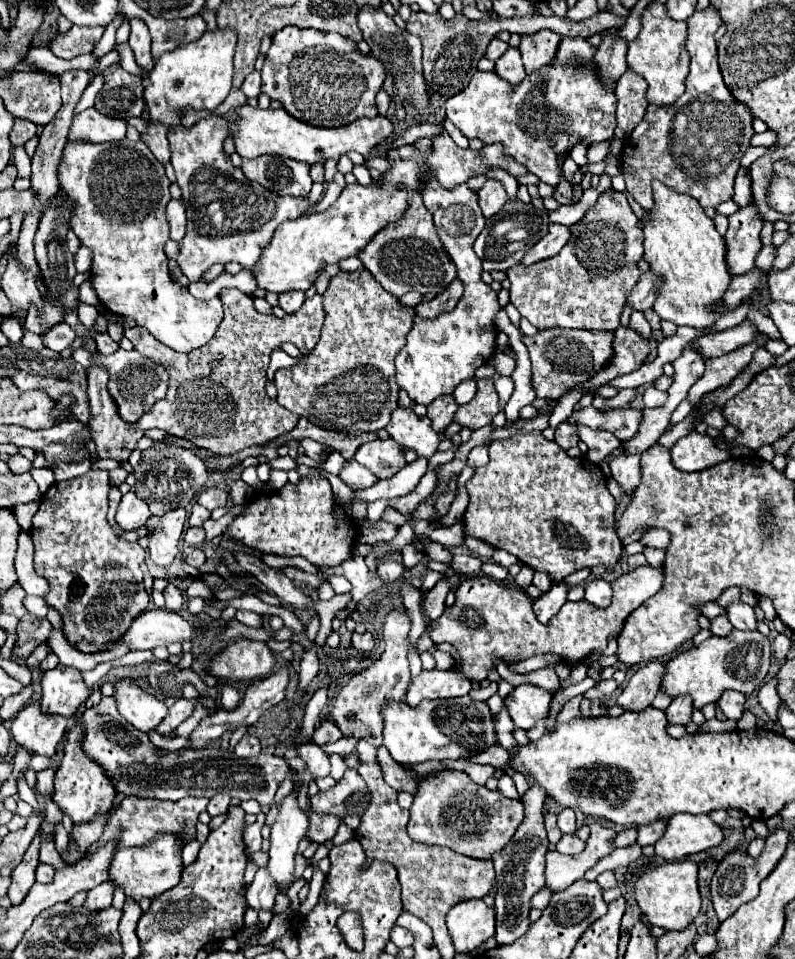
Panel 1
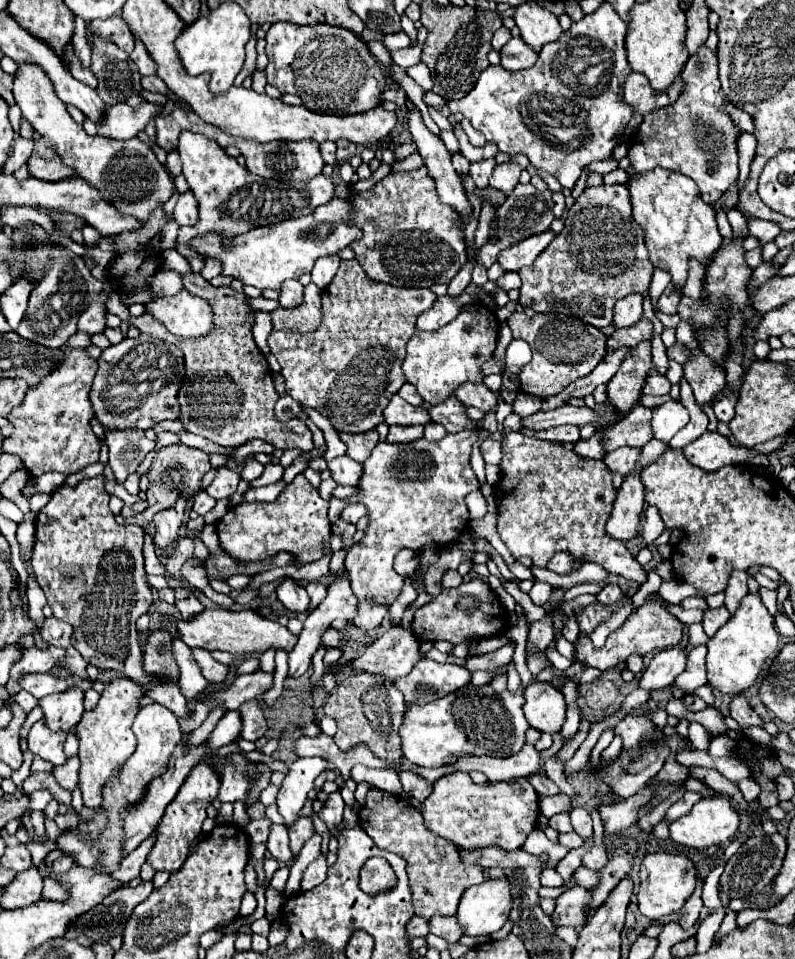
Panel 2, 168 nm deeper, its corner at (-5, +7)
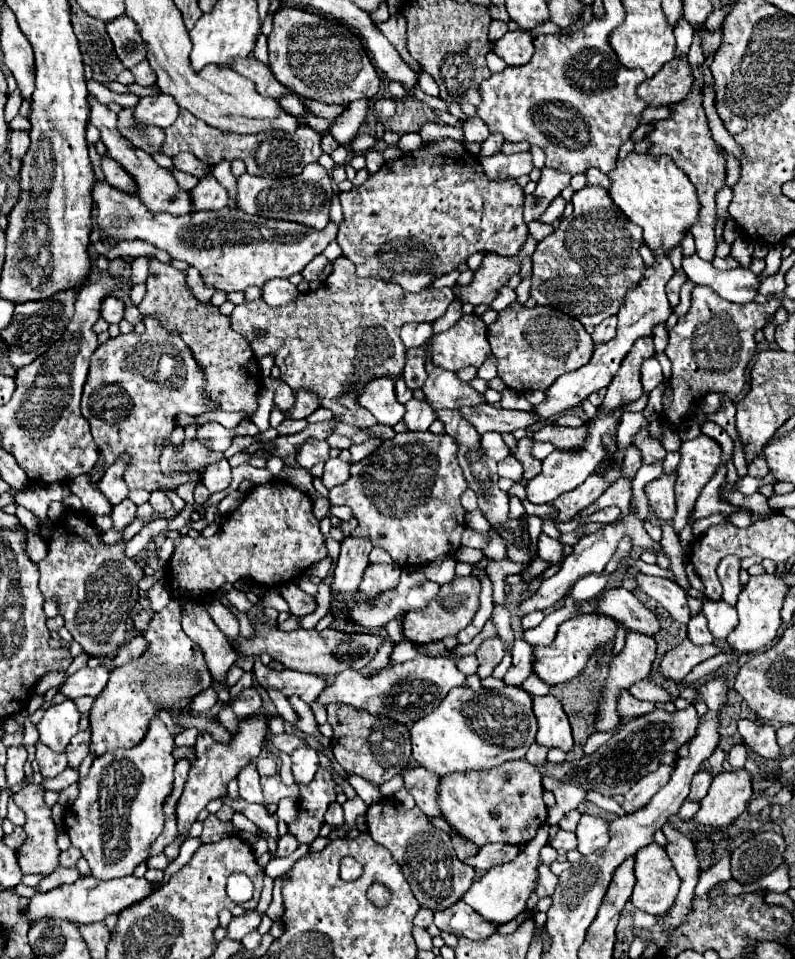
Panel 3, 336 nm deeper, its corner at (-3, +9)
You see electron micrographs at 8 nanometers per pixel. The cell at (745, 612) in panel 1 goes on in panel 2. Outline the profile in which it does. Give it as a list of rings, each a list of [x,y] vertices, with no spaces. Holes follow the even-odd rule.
[[[734,571],[732,573],[732,577],[730,577],[730,581],[728,581],[728,587],[726,587],[726,601],[724,601],[724,605],[726,605],[726,609],[730,611],[730,613],[734,613],[736,609],[738,609],[738,605],[740,605],[740,601],[742,601],[742,597],[746,597],[746,593],[748,593],[748,575],[746,575],[746,571]]]

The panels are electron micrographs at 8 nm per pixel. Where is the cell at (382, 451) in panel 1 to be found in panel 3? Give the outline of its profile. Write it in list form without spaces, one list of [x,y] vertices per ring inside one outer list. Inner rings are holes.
[[[410,399],[406,403],[406,415],[404,415],[406,425],[410,431],[428,431],[428,427],[436,421],[434,409],[426,403],[426,399]]]

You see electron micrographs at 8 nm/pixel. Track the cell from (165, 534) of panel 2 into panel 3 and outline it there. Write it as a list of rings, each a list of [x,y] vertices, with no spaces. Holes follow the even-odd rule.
[[[153,491],[150,493],[149,503],[154,511],[166,511],[172,507],[172,501],[168,499],[163,491]]]

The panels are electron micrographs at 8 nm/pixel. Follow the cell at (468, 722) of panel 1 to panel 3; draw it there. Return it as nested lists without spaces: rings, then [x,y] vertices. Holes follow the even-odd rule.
[[[456,687],[436,711],[410,727],[410,735],[412,759],[438,775],[494,769],[506,761],[524,759],[528,747],[536,741],[532,695],[520,687],[480,689],[480,693]]]

